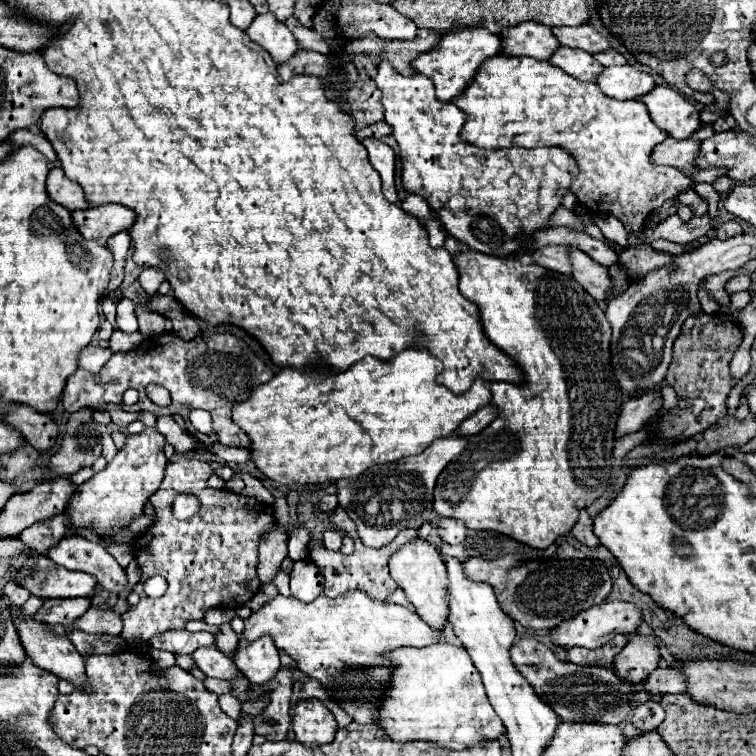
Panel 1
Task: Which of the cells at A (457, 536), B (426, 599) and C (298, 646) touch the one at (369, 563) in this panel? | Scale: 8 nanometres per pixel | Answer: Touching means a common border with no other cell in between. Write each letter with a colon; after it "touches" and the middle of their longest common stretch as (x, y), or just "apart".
A: apart
B: touches (389, 560)
C: touches (353, 590)

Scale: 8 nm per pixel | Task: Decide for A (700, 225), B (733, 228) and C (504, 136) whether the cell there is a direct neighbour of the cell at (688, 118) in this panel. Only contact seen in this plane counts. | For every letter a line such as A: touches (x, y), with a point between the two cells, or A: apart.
A: apart
B: apart
C: touches (652, 119)

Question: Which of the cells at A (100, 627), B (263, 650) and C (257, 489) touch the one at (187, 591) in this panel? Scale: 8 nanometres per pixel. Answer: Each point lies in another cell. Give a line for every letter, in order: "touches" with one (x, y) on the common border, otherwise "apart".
A: touches (123, 625)
B: apart
C: touches (256, 499)

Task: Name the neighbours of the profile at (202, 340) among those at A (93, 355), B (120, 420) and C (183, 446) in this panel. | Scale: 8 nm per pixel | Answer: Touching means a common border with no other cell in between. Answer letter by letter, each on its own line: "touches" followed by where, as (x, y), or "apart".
A: touches (99, 370)
B: touches (118, 406)
C: touches (191, 435)

